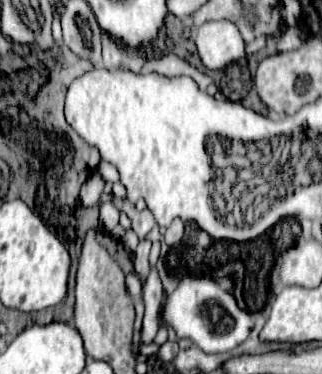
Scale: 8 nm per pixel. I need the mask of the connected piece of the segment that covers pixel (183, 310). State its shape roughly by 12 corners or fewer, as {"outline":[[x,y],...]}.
{"outline":[[183,271],[159,322],[207,354],[247,340],[253,320],[228,278]]}

